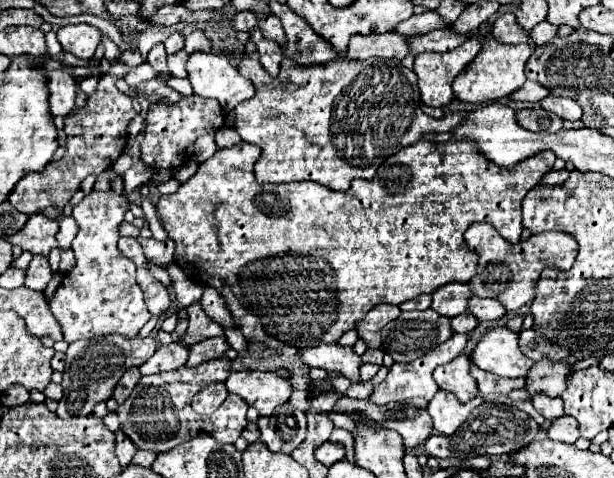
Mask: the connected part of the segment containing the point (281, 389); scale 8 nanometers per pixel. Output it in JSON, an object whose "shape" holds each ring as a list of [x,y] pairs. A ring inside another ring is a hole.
{"shape":[[[259,370],[233,372],[225,380],[225,386],[229,392],[241,396],[249,406],[257,408],[261,416],[271,416],[275,406],[287,402],[291,396],[289,380],[273,372]]]}

